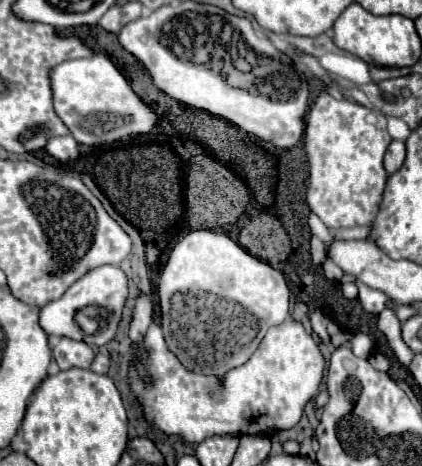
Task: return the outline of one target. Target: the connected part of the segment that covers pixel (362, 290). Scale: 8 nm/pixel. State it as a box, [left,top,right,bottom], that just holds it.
[343,275,387,315]

